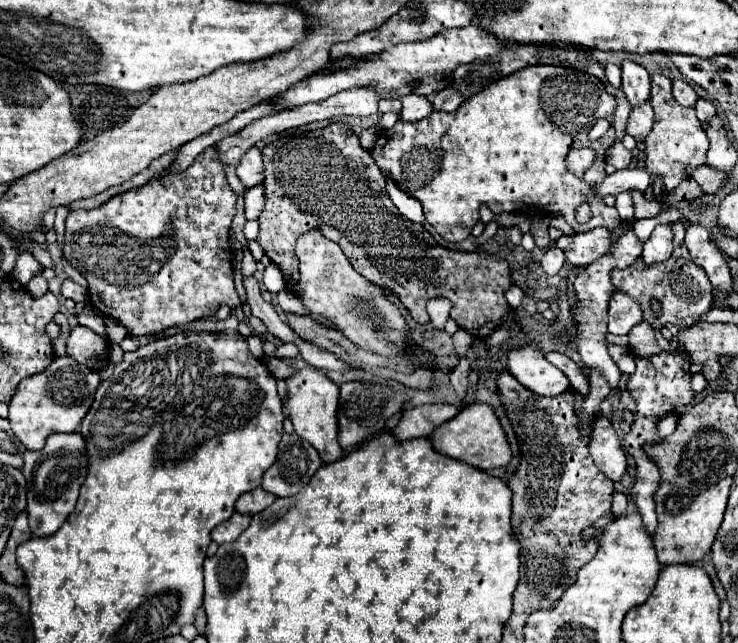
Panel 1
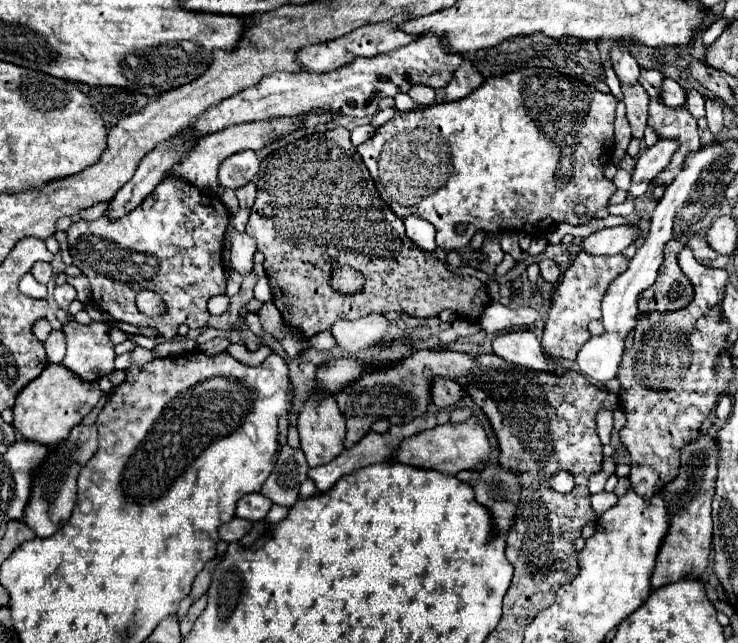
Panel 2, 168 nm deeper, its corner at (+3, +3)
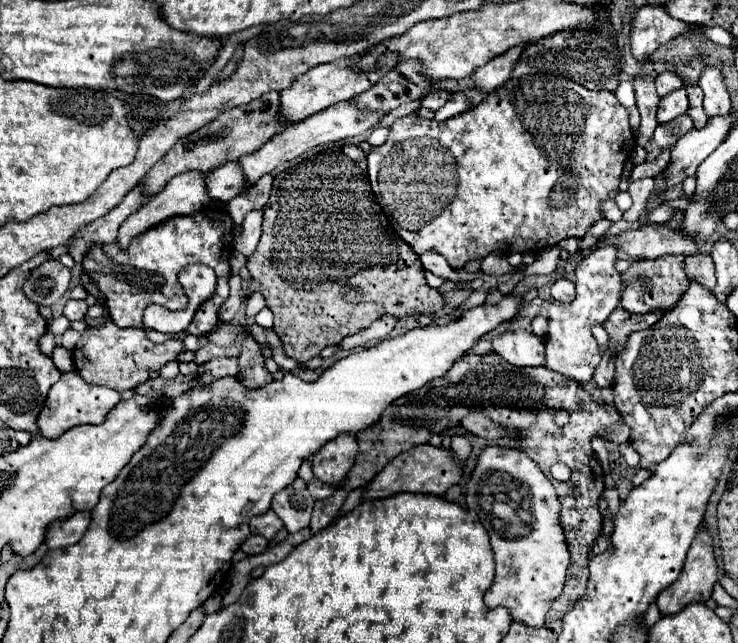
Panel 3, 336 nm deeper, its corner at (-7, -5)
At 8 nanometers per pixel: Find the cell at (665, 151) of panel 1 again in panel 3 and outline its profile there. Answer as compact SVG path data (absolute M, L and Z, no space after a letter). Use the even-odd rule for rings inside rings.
M663 72L655 78L655 86L657 86L657 94L663 98L673 90L683 88L683 80L675 72Z

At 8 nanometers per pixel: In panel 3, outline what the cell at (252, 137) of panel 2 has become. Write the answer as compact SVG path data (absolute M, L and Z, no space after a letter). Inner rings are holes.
M185 172L181 176L175 176L171 180L171 184L165 186L165 190L161 190L157 196L153 196L149 200L149 204L145 204L143 208L139 208L139 212L135 212L135 216L131 216L131 220L127 220L127 224L123 224L123 228L119 228L119 236L117 236L117 244L121 250L129 248L129 240L133 240L135 236L147 232L149 228L159 226L163 220L171 220L171 216L189 216L193 212L205 210L213 200L207 196L207 188L205 188L205 172Z

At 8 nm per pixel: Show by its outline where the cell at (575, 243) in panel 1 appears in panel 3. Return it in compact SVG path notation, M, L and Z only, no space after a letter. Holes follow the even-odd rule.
M647 224L639 230L627 230L621 236L609 238L607 242L639 260L659 258L665 254L697 254L697 244L691 240L691 236L683 236L665 224Z

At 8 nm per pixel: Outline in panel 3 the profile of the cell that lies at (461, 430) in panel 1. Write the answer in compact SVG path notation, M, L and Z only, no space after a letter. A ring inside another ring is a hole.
M431 444L415 446L397 458L393 458L375 478L369 482L365 488L365 494L361 500L379 500L387 498L399 492L411 492L411 494L433 494L433 496L443 496L449 486L457 484L461 478L461 468L463 464L457 464L451 456L451 450L445 448L435 448Z

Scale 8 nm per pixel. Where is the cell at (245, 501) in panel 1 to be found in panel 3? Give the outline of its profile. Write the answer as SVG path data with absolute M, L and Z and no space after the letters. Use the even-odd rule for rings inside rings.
M269 510L269 512L261 514L261 516L255 516L255 518L251 520L251 534L265 536L267 540L273 540L275 534L277 534L281 528L283 528L283 522L279 520L279 516L277 516L273 510Z

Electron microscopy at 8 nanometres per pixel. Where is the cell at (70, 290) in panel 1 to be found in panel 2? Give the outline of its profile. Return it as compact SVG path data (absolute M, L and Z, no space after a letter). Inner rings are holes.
M61 284L61 286L55 286L55 300L57 300L57 304L63 308L63 310L67 310L67 306L75 300L75 288L71 286L71 284Z

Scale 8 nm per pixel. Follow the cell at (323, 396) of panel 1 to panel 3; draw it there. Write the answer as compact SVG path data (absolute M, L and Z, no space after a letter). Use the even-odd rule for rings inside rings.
M349 434L337 436L313 456L313 474L323 484L339 486L345 480L347 472L351 470L355 456L357 456L355 436Z

